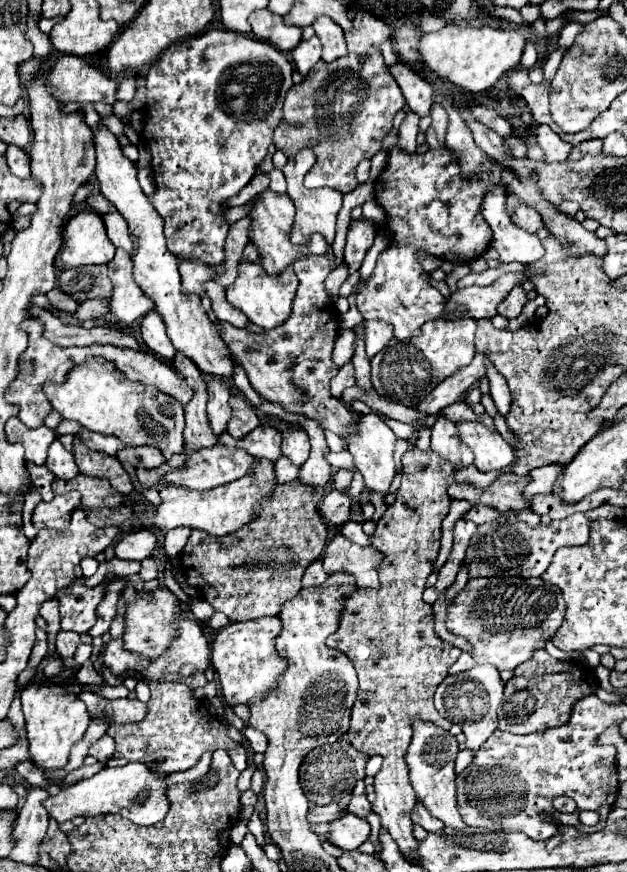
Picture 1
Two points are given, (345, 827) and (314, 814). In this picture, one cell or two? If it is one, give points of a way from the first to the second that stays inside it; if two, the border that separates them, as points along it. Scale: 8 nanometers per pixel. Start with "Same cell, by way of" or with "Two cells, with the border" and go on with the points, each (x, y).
Two cells, with the border (311, 824), (333, 822), (334, 820), (340, 819), (341, 817), (344, 817), (346, 816), (346, 814), (349, 813)

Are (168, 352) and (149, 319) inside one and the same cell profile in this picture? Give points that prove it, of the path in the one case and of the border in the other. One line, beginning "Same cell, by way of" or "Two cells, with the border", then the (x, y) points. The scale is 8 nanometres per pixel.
Same cell, by way of (159, 335)

